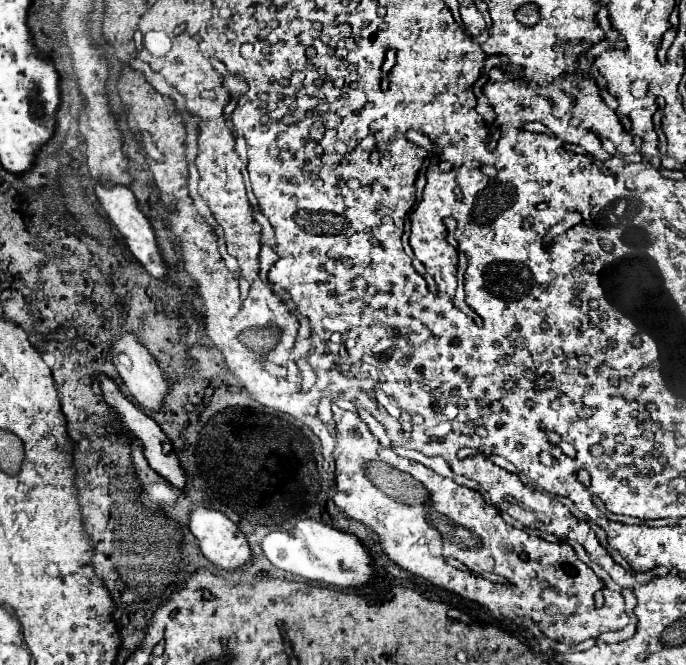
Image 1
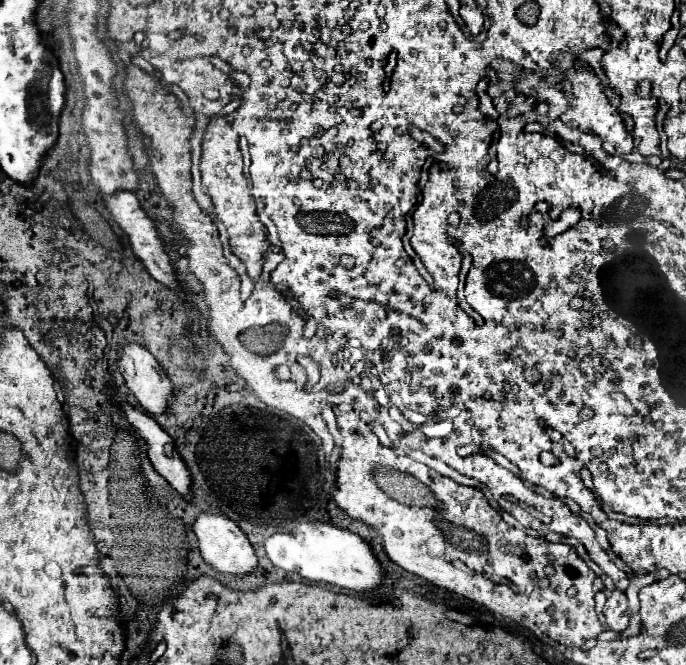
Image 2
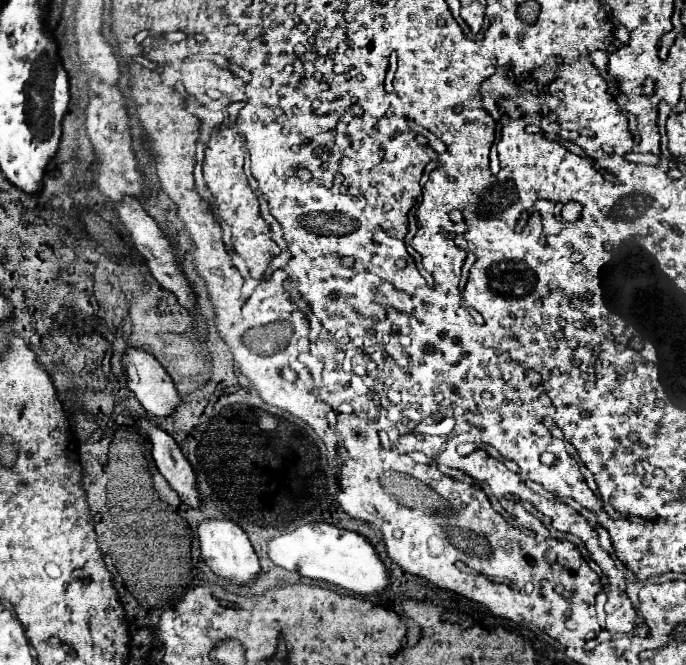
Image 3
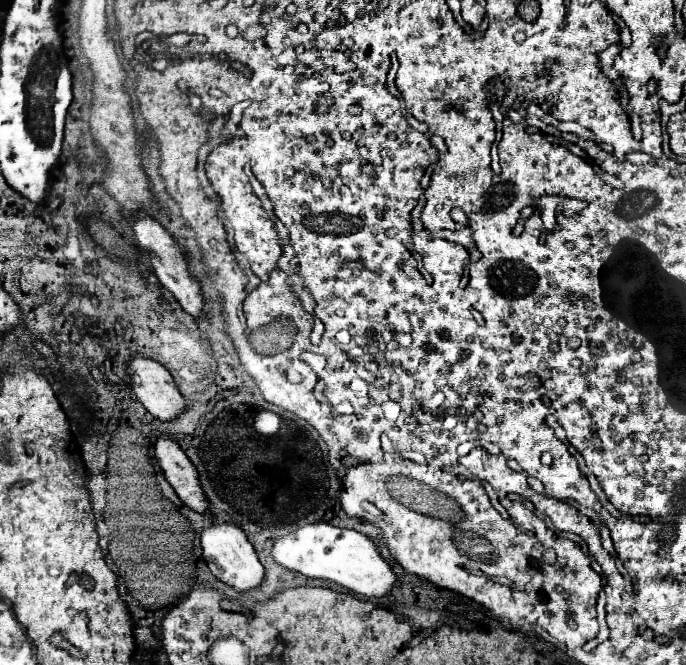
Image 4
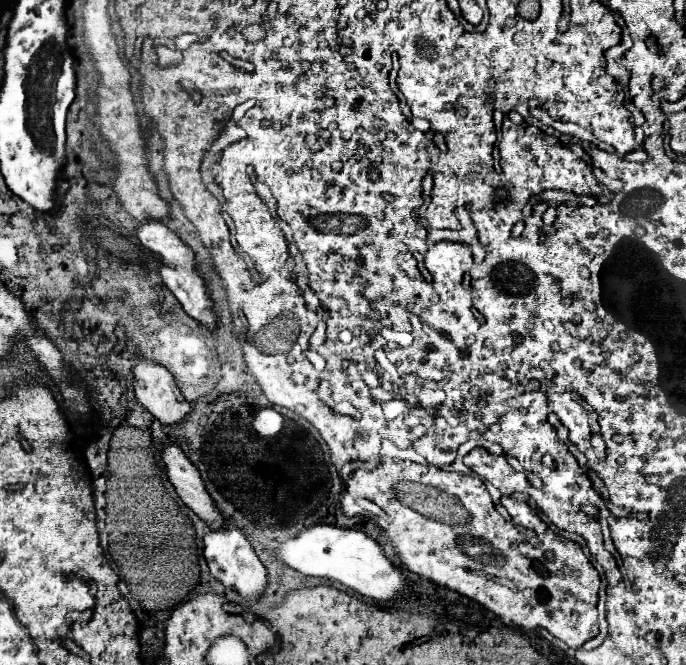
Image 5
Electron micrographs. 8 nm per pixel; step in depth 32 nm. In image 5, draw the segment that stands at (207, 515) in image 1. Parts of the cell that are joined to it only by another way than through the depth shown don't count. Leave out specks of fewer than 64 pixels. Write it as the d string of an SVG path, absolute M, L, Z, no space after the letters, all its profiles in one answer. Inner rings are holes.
M222 526L218 530L208 528L208 532L204 534L204 558L214 578L218 578L224 586L238 590L240 596L248 600L256 600L266 588L266 568L258 560L242 530L236 526Z

